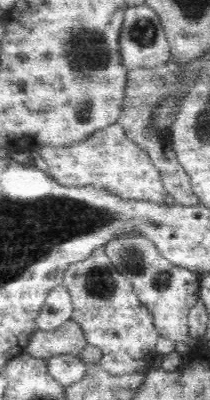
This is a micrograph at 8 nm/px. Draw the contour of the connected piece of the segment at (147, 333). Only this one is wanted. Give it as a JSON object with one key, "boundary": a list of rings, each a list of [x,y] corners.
{"boundary":[[[103,249],[83,259],[65,272],[63,285],[72,300],[72,319],[85,332],[88,344],[102,351],[101,367],[111,375],[125,375],[146,370],[157,356],[159,333],[147,307],[140,303],[133,285],[113,266]]]}

